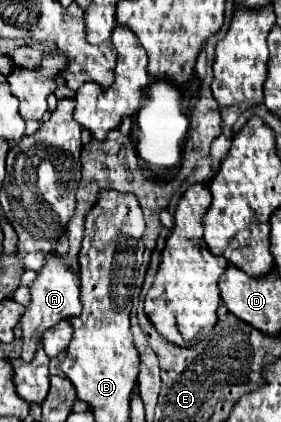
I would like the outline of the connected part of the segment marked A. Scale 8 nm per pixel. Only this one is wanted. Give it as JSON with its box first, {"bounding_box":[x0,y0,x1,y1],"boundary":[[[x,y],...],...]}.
{"bounding_box":[21,253,81,363],"boundary":[[[49,253],[45,259],[45,267],[39,271],[33,287],[31,287],[31,305],[27,307],[25,315],[21,317],[21,325],[23,325],[23,351],[21,351],[21,359],[25,363],[29,363],[39,345],[43,343],[43,335],[45,331],[49,331],[51,327],[55,327],[61,321],[69,321],[75,315],[81,315],[81,299],[79,299],[81,287],[79,287],[79,273],[75,269],[69,269],[65,265],[65,259]]]}

